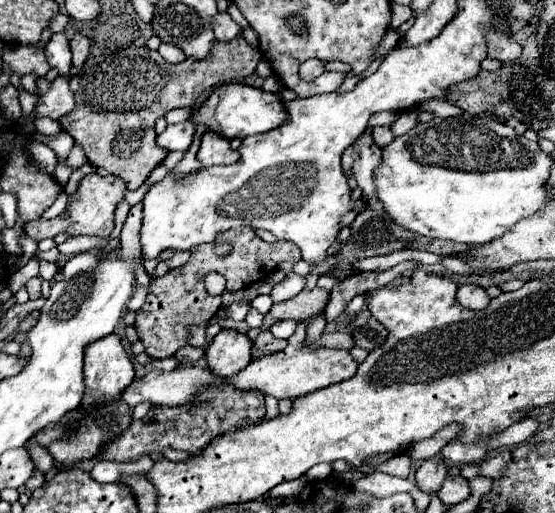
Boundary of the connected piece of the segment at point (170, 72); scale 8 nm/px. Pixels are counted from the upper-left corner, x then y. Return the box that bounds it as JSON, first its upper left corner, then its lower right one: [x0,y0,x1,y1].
[60,33,260,189]

